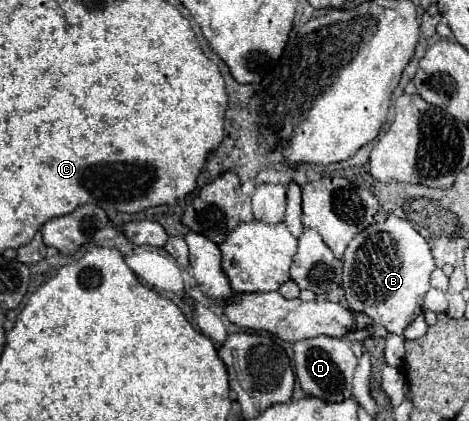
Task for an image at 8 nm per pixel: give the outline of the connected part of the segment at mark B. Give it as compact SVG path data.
M390 216L382 224L376 222L364 232L358 232L342 262L342 288L352 310L368 314L382 324L388 334L402 334L402 330L422 312L422 302L430 290L428 276L436 268L428 242L398 216Z

